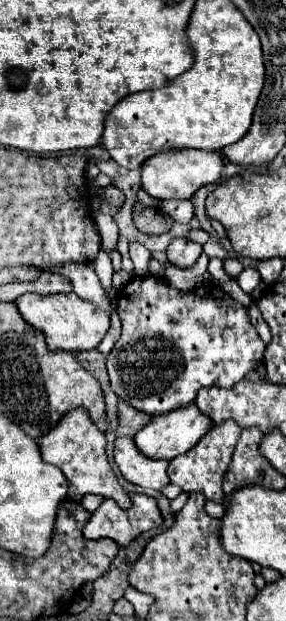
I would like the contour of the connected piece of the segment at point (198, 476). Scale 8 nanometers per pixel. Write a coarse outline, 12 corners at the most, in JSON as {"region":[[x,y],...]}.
{"region":[[212,426],[186,454],[170,460],[170,482],[224,498],[222,476],[240,430]]}

